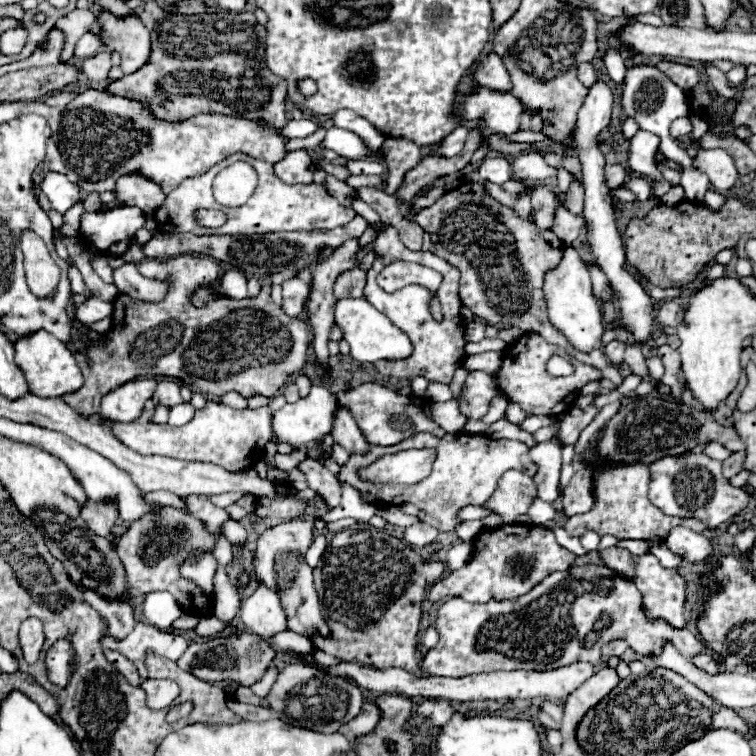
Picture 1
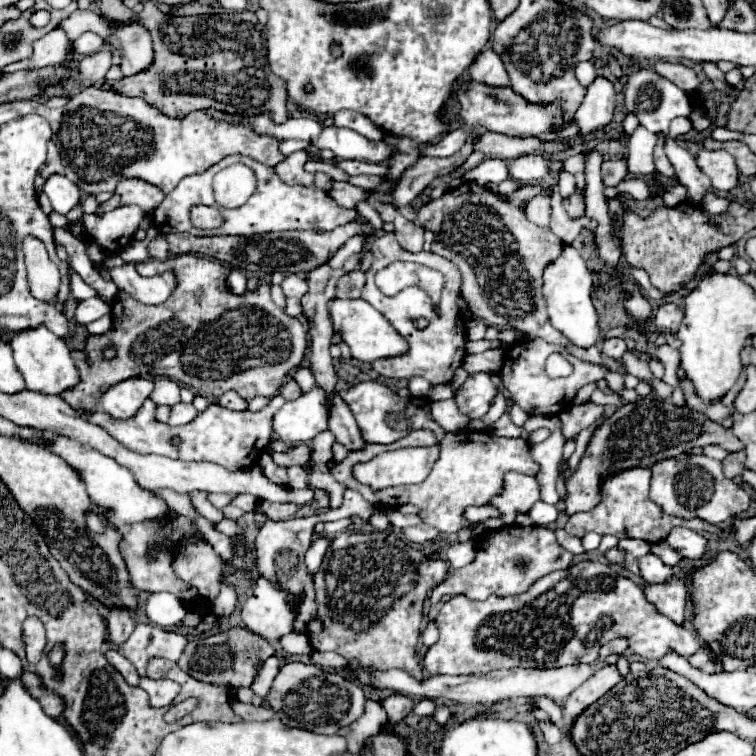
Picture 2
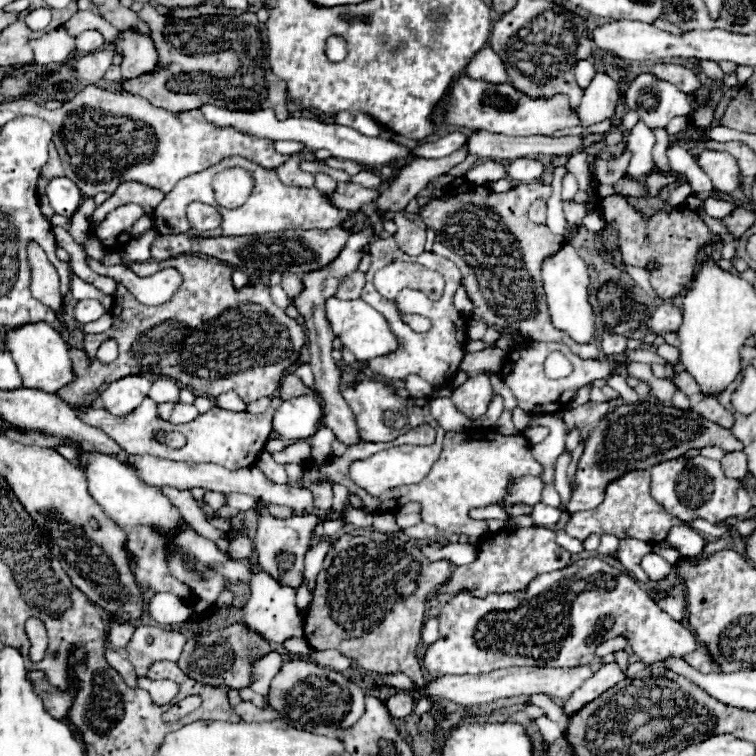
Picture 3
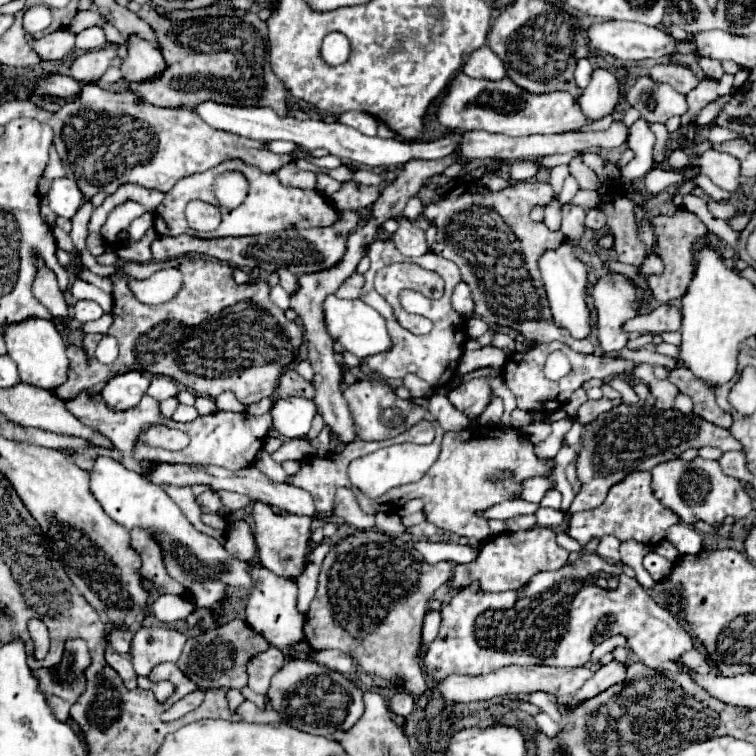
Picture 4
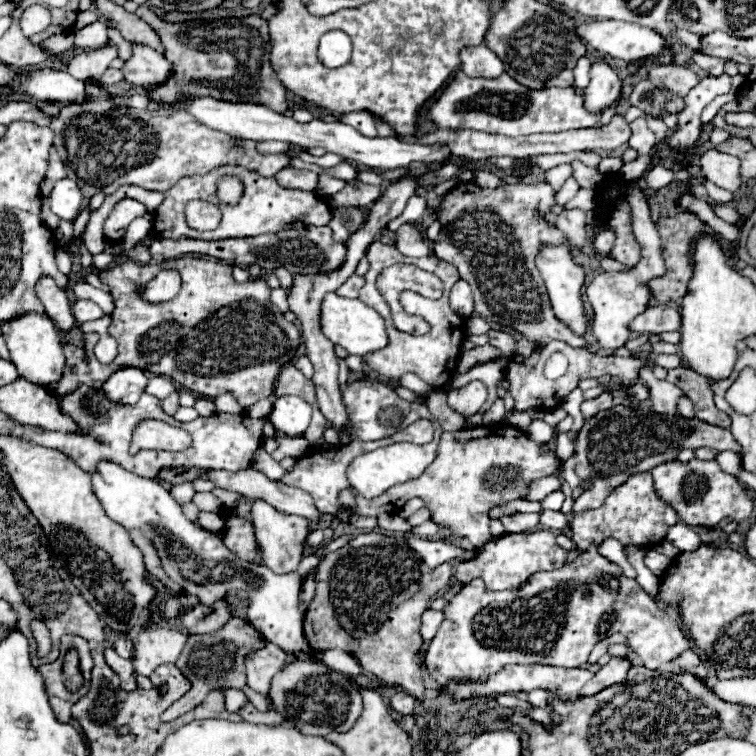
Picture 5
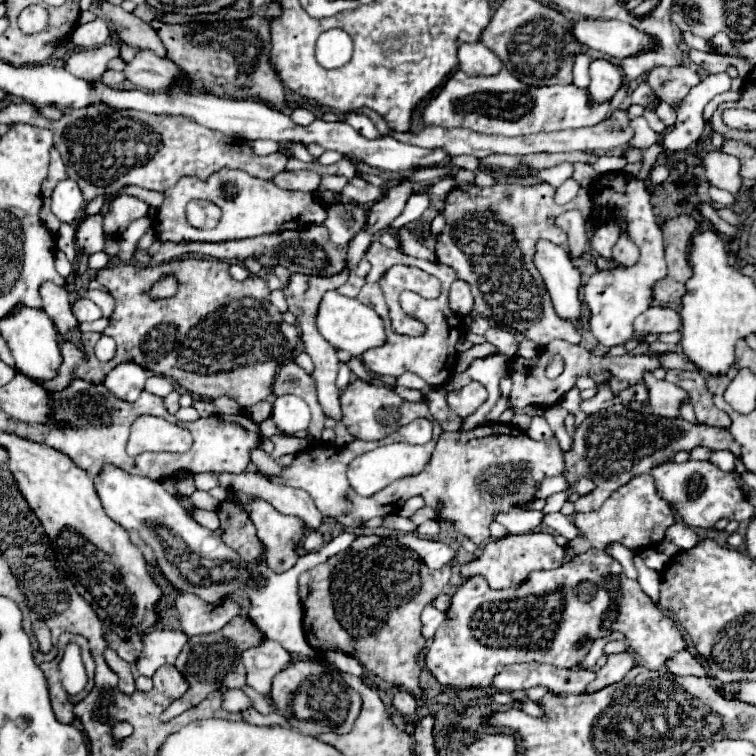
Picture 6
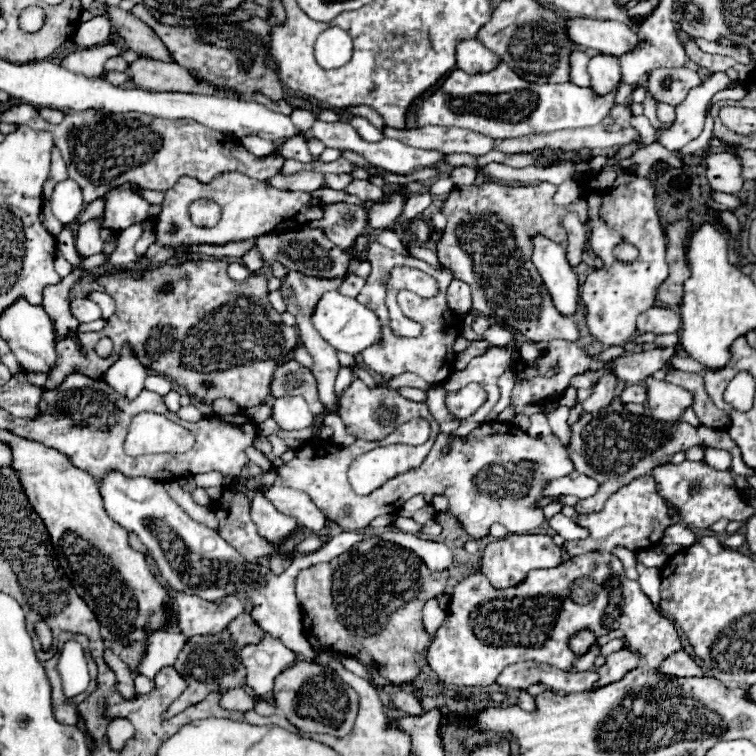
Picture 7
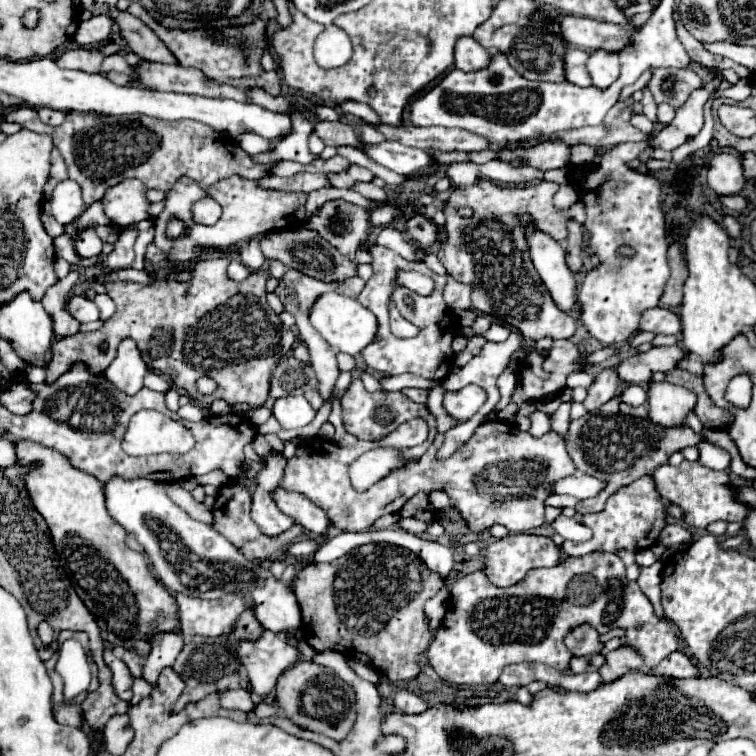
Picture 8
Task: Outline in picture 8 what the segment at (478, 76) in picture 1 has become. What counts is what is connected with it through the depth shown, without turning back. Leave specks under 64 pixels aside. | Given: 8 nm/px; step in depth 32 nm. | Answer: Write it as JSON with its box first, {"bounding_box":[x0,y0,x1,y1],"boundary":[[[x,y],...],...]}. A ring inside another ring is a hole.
{"bounding_box":[454,36,490,70],"boundary":[[[460,36],[454,46],[454,66],[460,70],[476,70],[488,64],[490,52],[470,36]]]}

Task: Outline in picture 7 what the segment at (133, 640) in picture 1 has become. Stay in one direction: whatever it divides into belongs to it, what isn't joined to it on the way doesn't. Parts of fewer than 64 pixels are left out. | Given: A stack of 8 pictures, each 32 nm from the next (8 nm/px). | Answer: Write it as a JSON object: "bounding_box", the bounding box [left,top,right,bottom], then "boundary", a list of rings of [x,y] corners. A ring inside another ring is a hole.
{"bounding_box":[140,630,186,680],"boundary":[[[158,630],[148,636],[148,650],[140,664],[140,674],[154,680],[154,676],[164,668],[172,666],[178,658],[182,646],[186,644],[186,636],[182,632],[166,632]]]}

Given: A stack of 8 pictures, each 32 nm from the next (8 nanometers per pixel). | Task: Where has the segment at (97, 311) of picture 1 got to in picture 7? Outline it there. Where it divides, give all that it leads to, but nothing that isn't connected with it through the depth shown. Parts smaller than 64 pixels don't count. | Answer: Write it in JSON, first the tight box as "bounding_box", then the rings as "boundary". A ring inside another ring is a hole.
{"bounding_box":[70,298,100,322],"boundary":[[[74,298],[70,302],[70,312],[78,322],[94,322],[100,318],[100,308],[88,298]]]}

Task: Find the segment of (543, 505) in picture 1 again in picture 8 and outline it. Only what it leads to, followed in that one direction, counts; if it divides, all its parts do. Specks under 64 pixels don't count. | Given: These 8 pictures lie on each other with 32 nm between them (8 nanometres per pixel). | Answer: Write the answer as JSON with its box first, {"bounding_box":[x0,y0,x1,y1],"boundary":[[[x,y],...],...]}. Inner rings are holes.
{"bounding_box":[552,516,592,542],"boundary":[[[558,516],[552,524],[552,528],[564,538],[564,540],[572,540],[572,542],[586,542],[592,538],[592,530],[584,524],[580,524],[574,518],[566,518],[566,516]]]}

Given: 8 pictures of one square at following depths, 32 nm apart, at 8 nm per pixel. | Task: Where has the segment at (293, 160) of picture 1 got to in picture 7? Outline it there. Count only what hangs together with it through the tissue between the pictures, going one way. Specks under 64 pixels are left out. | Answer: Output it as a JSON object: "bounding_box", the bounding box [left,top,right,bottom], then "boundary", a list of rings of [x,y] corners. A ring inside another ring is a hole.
{"bounding_box":[266,172,324,192],"boundary":[[[296,172],[292,176],[272,176],[266,180],[268,186],[278,190],[290,190],[290,192],[312,192],[316,188],[324,186],[324,174],[318,172]]]}

